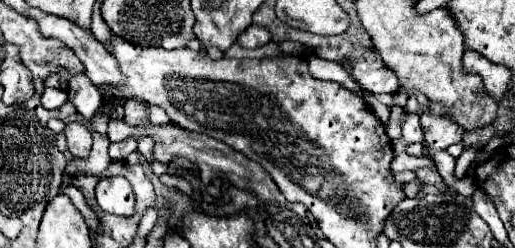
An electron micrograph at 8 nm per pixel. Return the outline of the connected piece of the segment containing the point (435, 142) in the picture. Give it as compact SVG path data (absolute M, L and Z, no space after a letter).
M425 96L417 98L421 100L421 126L423 126L423 134L425 134L425 142L431 150L447 150L451 144L457 144L463 140L465 130L453 122L451 118L439 118L429 114L429 102Z

